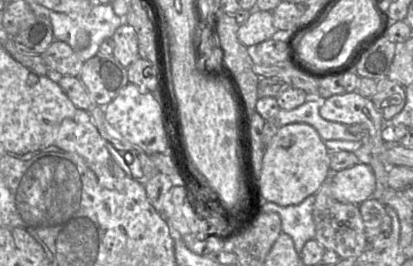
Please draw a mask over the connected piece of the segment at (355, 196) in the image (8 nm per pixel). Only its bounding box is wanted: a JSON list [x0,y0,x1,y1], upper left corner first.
[332,163,375,205]

